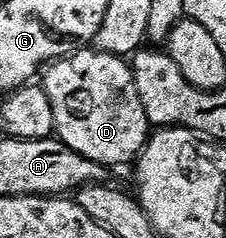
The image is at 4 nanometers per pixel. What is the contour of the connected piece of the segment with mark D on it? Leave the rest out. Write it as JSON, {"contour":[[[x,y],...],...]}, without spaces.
{"contour":[[[101,48],[78,50],[52,63],[44,78],[43,89],[55,116],[53,129],[69,149],[101,166],[125,166],[129,161],[130,165],[145,149],[151,127],[133,83],[130,63],[124,57]]]}

